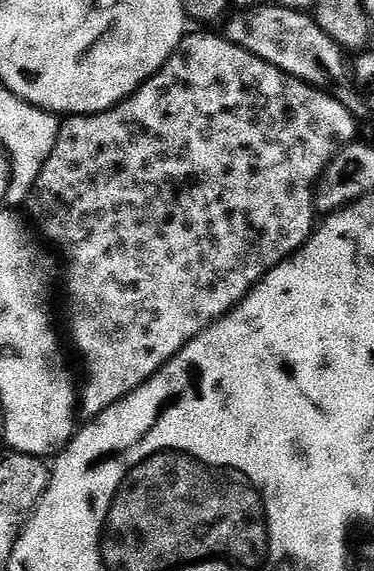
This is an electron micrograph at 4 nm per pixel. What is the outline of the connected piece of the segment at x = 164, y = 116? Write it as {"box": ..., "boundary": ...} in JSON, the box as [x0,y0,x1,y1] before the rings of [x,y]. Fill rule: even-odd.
{"box":[28,32,358,419],"boundary":[[[190,32],[183,38],[182,42],[176,48],[176,52],[167,62],[139,90],[132,92],[123,102],[99,114],[76,114],[67,117],[59,125],[58,135],[56,136],[56,148],[52,148],[52,156],[48,156],[48,160],[44,164],[40,176],[36,176],[36,184],[30,193],[28,207],[30,206],[31,215],[29,214],[29,217],[32,219],[32,222],[32,217],[34,217],[35,223],[33,222],[33,225],[36,227],[37,233],[43,239],[46,237],[66,257],[66,290],[70,293],[66,298],[66,318],[70,321],[70,338],[74,341],[74,346],[78,349],[78,354],[82,357],[83,364],[86,365],[86,383],[83,386],[81,383],[80,386],[80,414],[81,417],[83,414],[83,419],[97,418],[109,406],[116,404],[121,398],[128,396],[136,388],[140,388],[140,384],[144,384],[150,379],[169,358],[180,353],[197,334],[204,332],[214,322],[218,321],[219,318],[223,318],[229,310],[234,309],[246,297],[248,291],[273,266],[278,266],[285,258],[297,252],[310,239],[310,235],[316,229],[314,187],[318,185],[318,179],[326,171],[326,165],[341,152],[342,147],[349,146],[351,142],[355,141],[357,134],[354,133],[357,132],[358,126],[354,123],[354,117],[356,117],[355,111],[350,110],[339,98],[335,98],[333,94],[327,94],[325,90],[319,90],[318,87],[311,86],[308,82],[302,82],[296,76],[292,76],[288,72],[284,72],[280,68],[276,68],[272,64],[260,60],[260,56],[256,56],[236,44],[232,44],[225,36],[218,35],[217,38],[214,34],[194,34],[194,32]]]}

